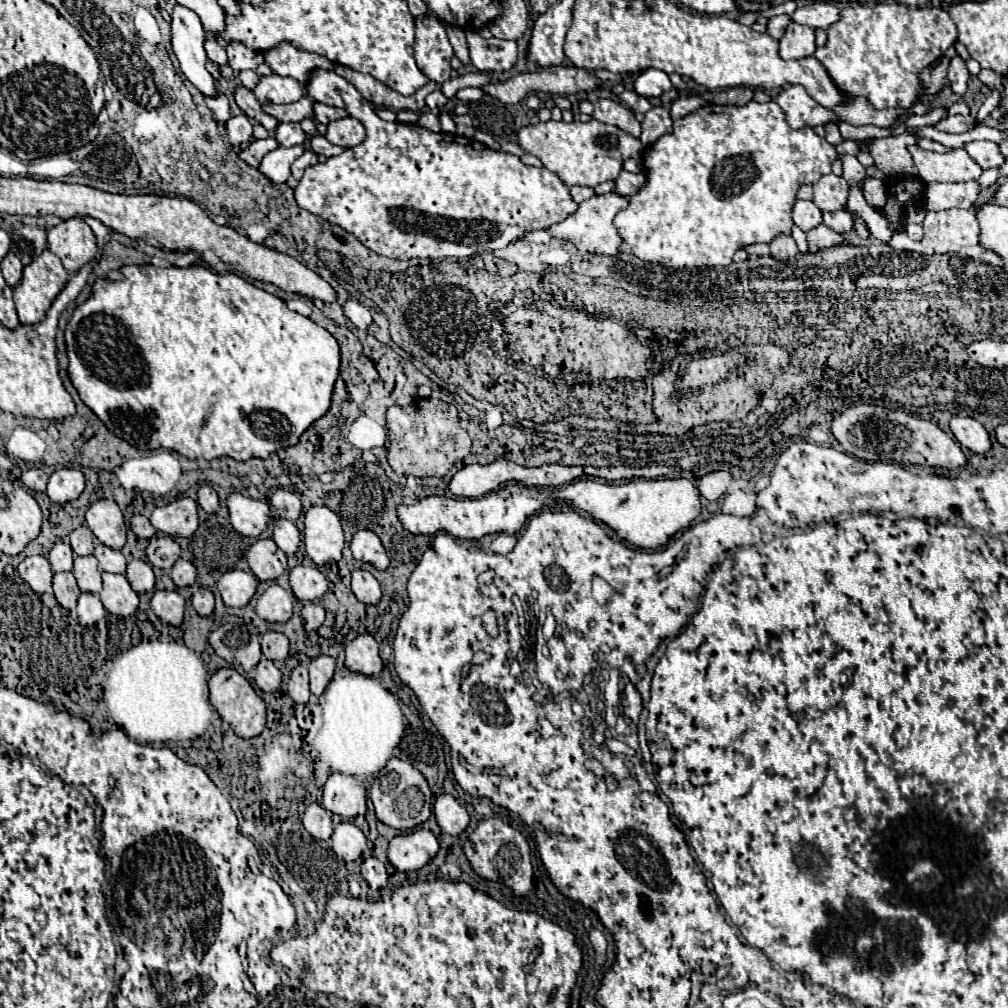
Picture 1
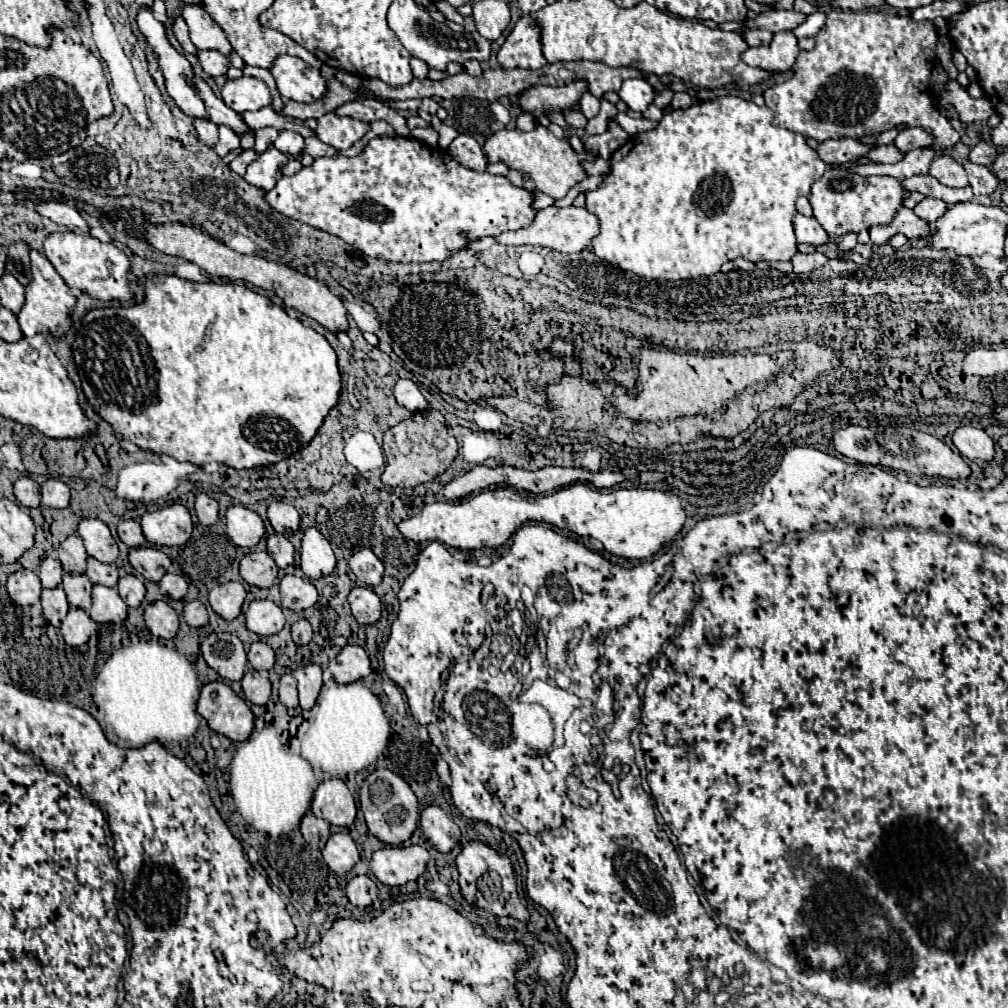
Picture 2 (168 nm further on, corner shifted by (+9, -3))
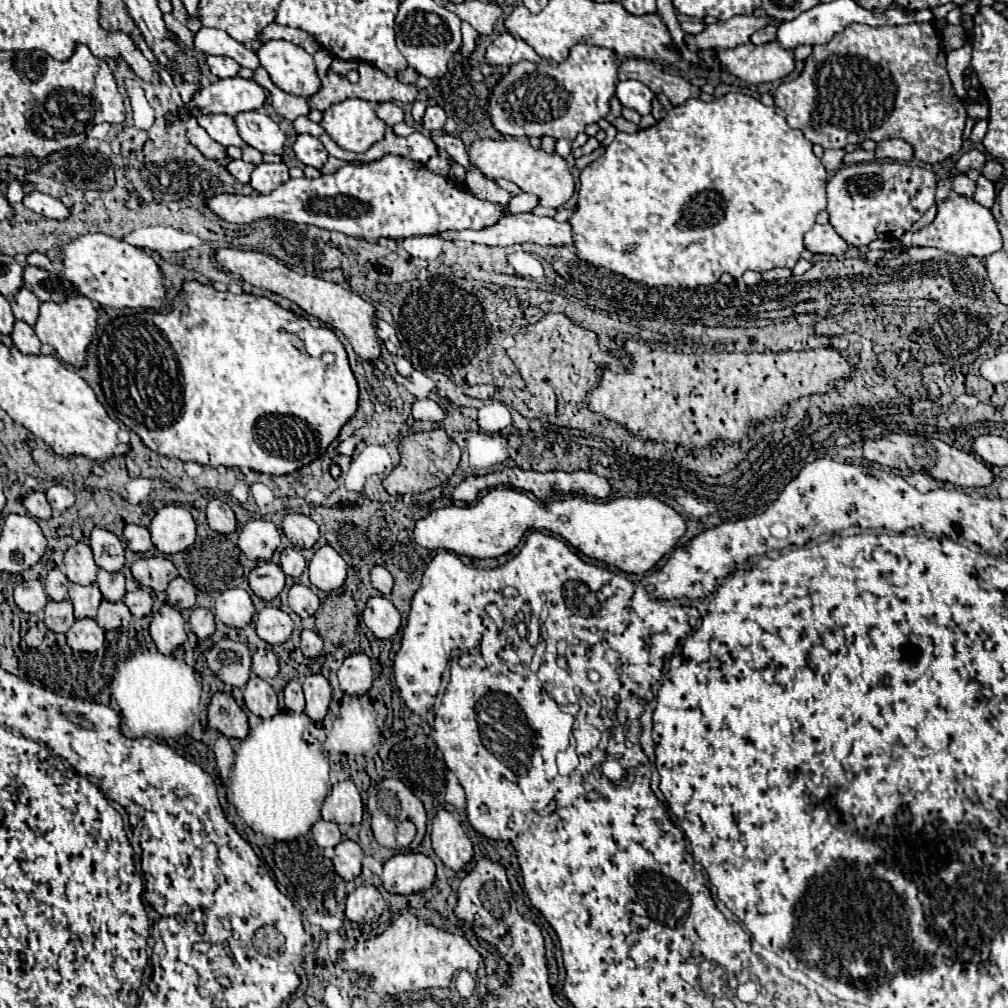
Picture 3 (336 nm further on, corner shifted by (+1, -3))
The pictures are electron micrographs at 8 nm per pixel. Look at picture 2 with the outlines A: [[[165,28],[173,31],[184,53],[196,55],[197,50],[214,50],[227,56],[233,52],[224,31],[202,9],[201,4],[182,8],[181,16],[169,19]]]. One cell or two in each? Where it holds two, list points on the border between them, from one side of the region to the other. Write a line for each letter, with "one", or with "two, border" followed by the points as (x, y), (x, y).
A: two, border (181, 15), (186, 24), (189, 38), (197, 49)

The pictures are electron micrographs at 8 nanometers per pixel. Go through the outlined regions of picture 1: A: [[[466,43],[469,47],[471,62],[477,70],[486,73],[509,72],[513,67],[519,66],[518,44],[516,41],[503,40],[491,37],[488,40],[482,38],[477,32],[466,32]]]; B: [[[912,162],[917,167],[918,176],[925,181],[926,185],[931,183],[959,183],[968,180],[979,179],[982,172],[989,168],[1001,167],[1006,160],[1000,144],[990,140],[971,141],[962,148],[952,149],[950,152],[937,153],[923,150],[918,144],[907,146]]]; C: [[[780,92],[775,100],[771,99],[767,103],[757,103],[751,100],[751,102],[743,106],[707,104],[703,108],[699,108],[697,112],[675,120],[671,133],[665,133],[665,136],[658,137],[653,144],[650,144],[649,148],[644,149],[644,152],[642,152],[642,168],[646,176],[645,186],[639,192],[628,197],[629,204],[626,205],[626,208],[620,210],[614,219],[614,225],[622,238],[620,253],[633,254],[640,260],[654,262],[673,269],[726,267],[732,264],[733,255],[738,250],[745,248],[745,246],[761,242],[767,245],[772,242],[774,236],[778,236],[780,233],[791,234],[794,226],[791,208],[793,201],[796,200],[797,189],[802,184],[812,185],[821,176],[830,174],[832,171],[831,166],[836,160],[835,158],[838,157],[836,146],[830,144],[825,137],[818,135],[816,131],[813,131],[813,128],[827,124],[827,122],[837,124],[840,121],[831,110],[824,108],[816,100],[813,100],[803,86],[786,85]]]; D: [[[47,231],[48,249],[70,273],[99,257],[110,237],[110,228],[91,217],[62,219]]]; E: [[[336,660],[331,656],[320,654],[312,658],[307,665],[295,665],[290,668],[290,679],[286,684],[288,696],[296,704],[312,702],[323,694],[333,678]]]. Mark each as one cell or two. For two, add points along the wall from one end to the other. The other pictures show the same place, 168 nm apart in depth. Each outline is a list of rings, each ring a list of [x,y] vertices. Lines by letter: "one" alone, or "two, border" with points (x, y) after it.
A: one
B: two, border (964, 147), (964, 150), (984, 170)
C: two, border (774, 100), (784, 112), (786, 121), (793, 128), (805, 125), (809, 125), (812, 128)
D: two, border (83, 218), (95, 238), (96, 247), (99, 251)
E: two, border (307, 665), (309, 688), (313, 697)

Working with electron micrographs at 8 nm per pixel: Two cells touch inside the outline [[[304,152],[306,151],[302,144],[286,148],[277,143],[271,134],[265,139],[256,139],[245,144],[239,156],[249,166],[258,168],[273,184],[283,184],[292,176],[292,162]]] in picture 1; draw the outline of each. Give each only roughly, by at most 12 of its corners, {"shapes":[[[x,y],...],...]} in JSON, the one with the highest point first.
{"shapes":[[[273,134],[245,144],[240,158],[258,168],[280,146]],[[302,144],[278,146],[258,166],[273,184],[292,176],[290,166],[304,154]]]}

